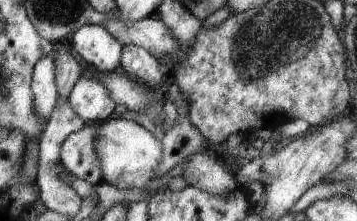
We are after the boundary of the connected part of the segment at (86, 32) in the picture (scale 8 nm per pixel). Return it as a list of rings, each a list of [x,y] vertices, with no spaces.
[[[85,25],[68,39],[69,47],[86,67],[114,71],[121,66],[123,44],[104,27]]]

